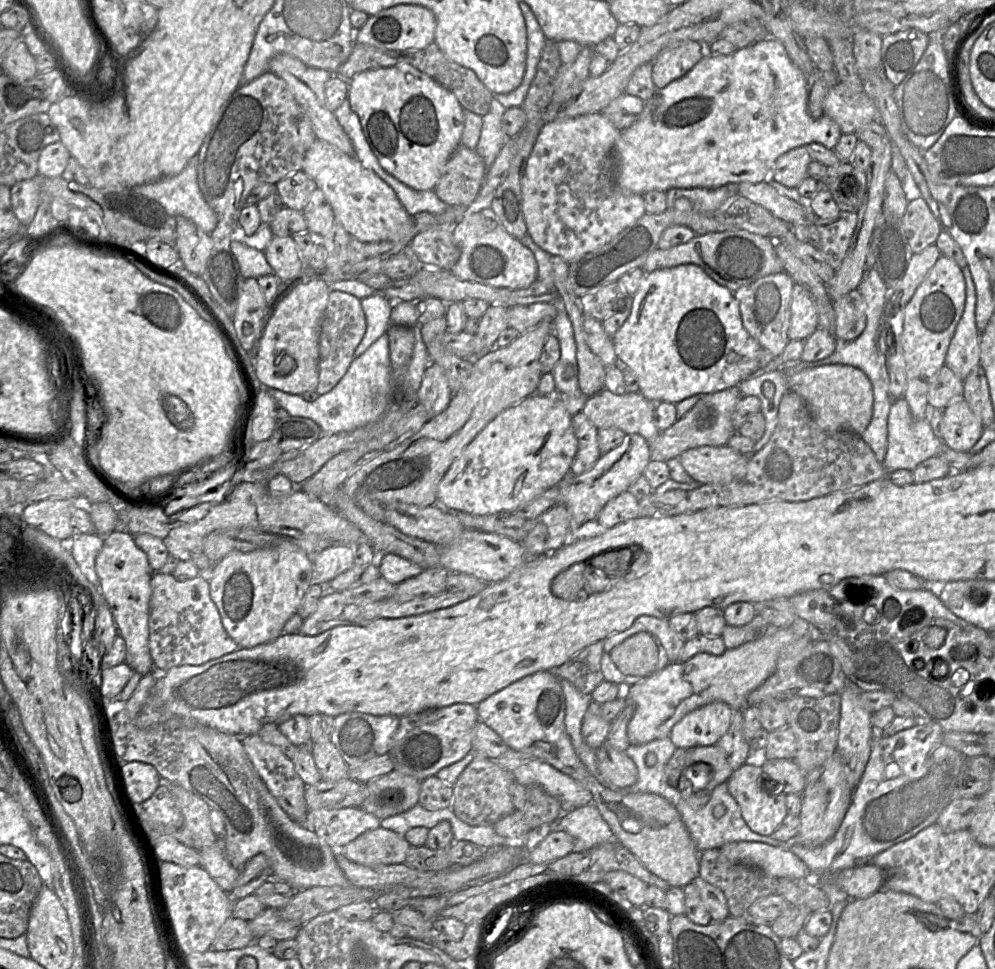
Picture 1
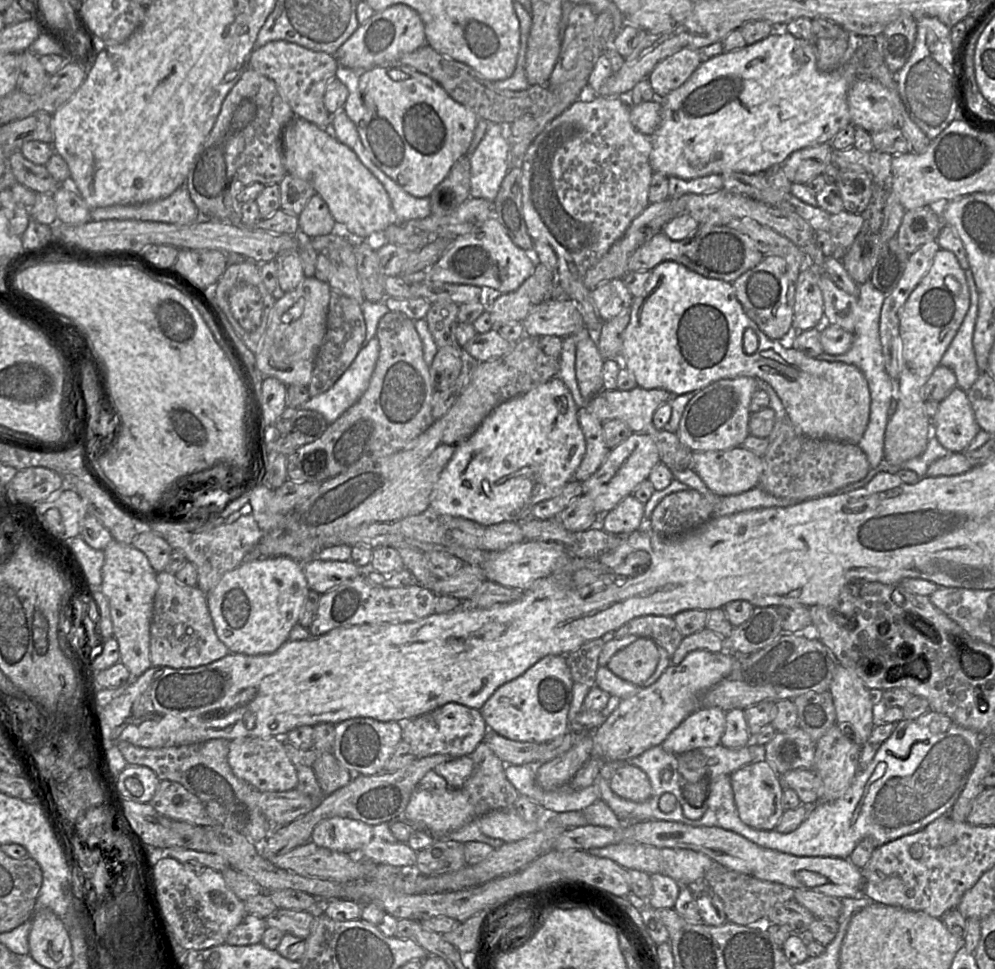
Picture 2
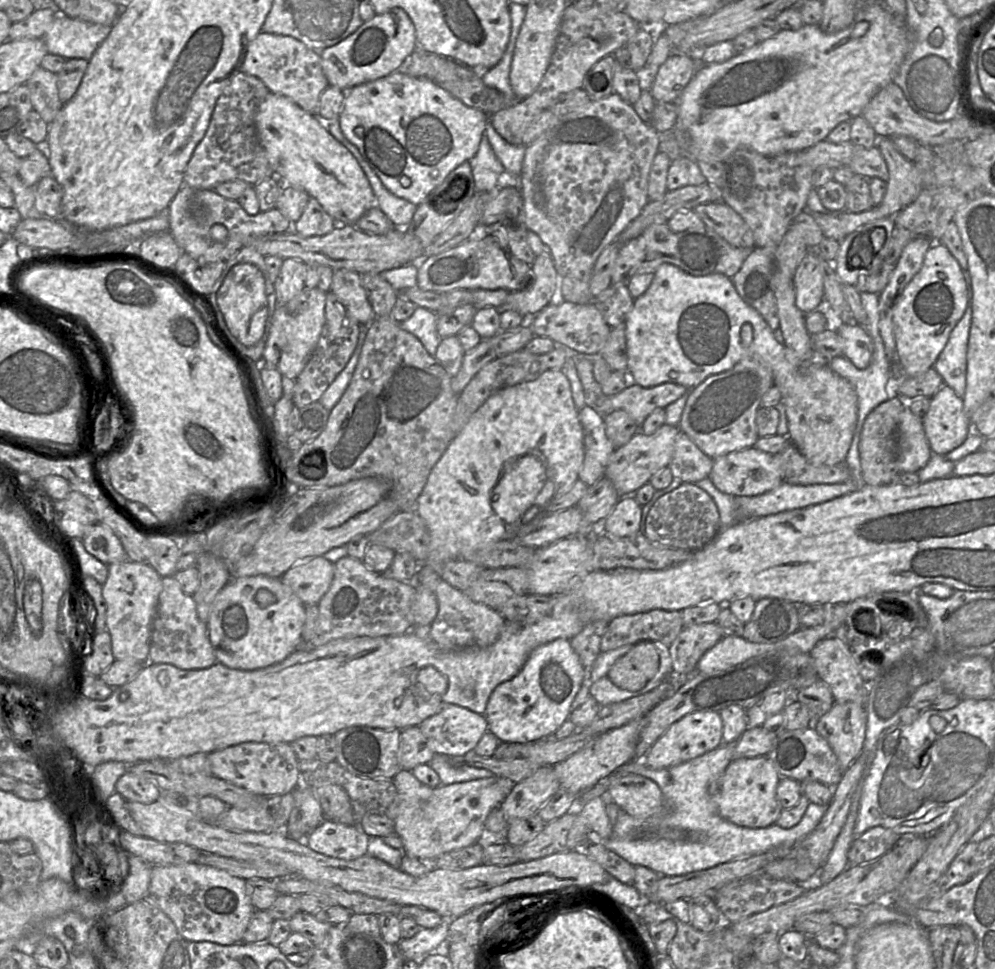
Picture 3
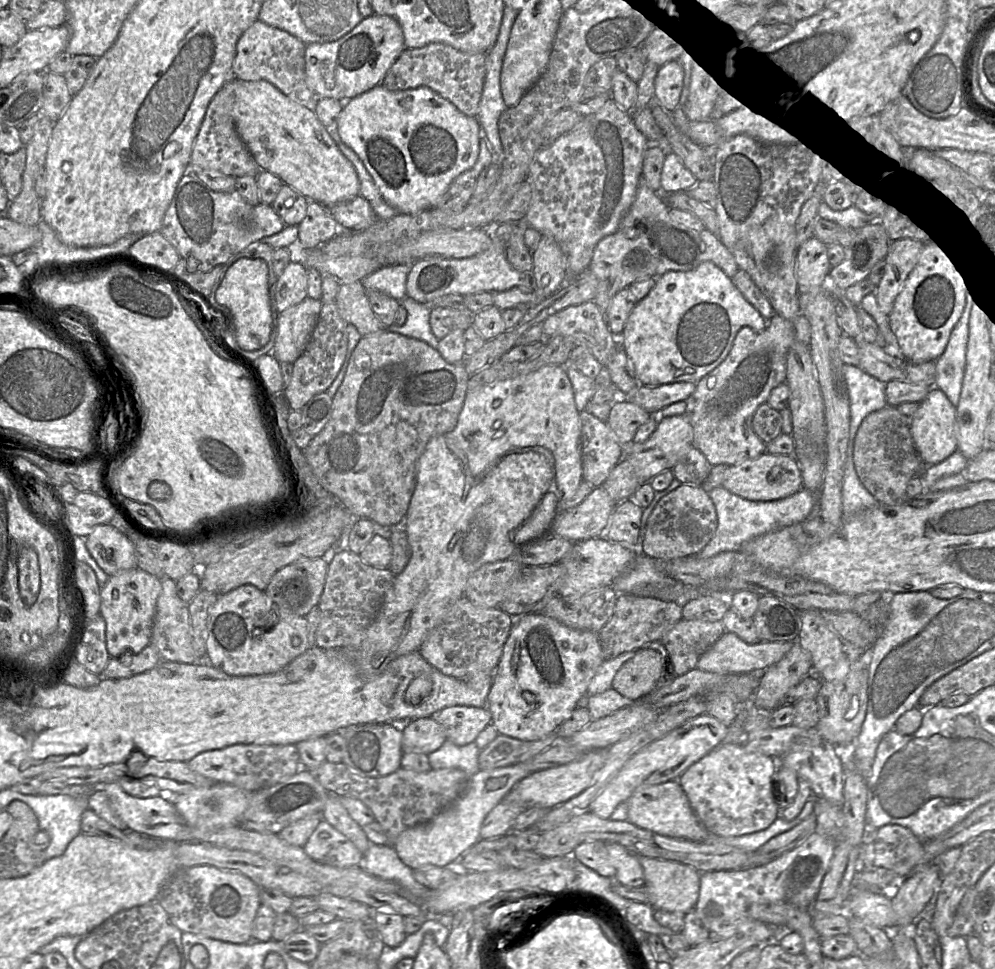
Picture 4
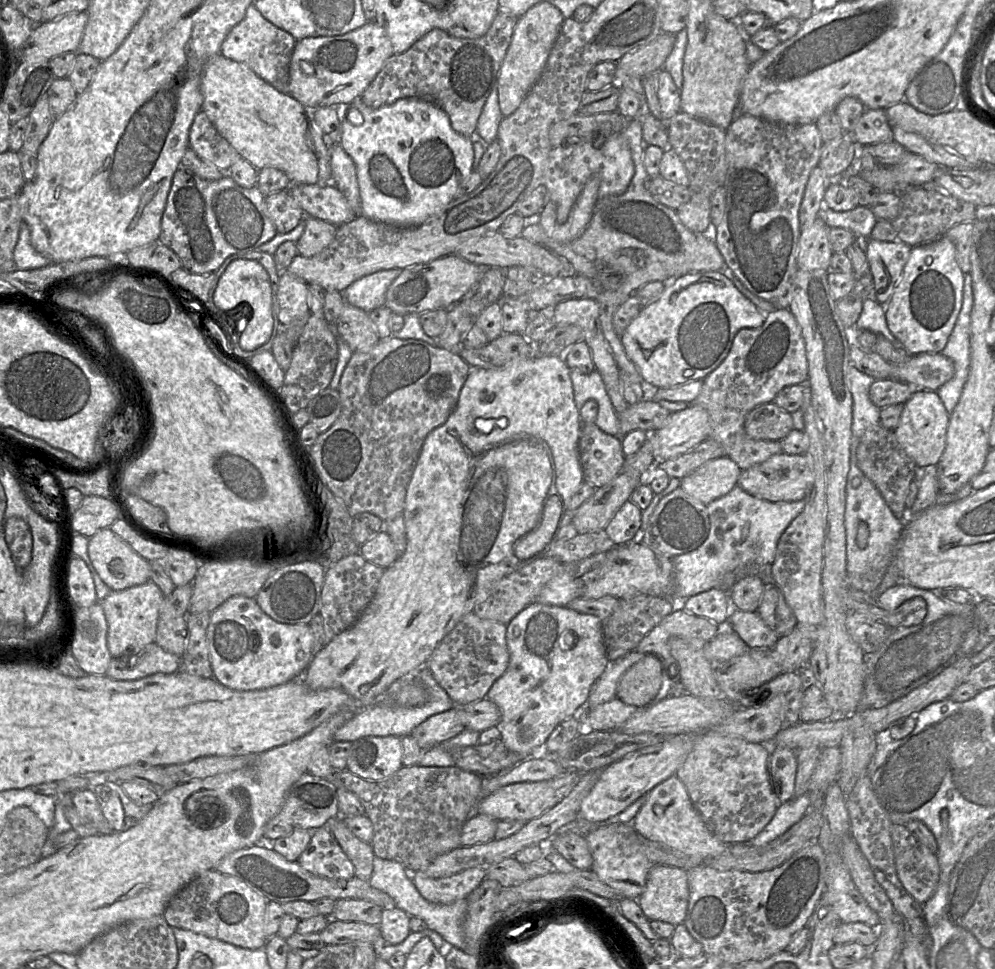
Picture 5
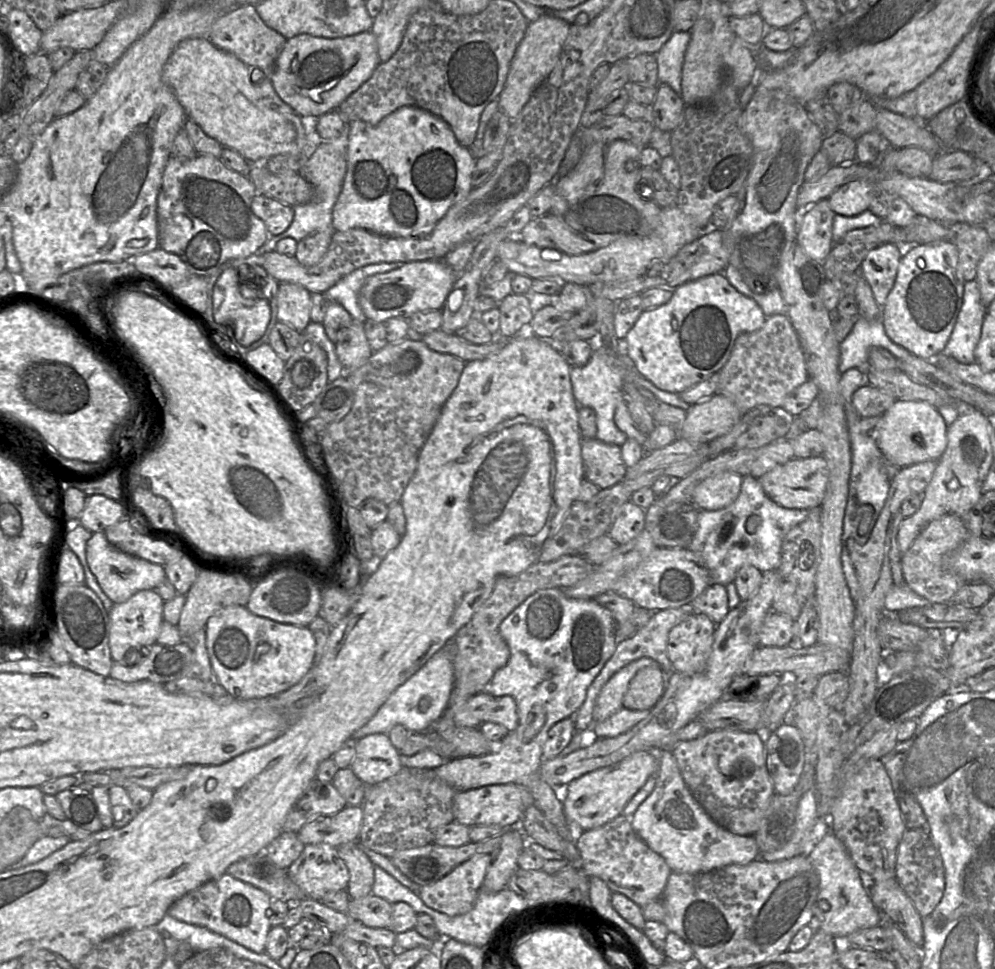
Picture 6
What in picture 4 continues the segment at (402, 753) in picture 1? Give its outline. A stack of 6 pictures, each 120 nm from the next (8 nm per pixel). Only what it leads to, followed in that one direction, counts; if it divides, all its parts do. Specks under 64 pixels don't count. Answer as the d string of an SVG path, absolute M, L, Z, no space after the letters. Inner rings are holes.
M450 706L432 717L445 728L447 740L457 746L475 742L478 735L492 723L487 707Z

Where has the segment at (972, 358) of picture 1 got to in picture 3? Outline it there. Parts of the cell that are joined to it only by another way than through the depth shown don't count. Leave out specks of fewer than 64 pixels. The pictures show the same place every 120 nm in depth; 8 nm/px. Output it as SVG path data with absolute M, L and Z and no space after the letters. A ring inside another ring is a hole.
M963 271L967 287L967 307L963 317L951 331L948 342L934 364L944 385L963 398L966 390L967 351L972 324L973 293L970 274Z

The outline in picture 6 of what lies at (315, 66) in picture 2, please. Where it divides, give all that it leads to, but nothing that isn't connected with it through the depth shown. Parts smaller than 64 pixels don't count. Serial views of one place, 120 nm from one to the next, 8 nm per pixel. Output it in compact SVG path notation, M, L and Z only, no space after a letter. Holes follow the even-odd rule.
M244 4L220 16L212 25L208 39L218 48L232 53L244 63L258 67L271 79L276 60L281 53L286 38L268 27L256 12L255 5Z

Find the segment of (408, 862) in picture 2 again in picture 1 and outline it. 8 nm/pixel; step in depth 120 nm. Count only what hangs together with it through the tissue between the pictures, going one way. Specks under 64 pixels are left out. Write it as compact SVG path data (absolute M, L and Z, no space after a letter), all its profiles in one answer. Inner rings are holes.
M379 827L363 833L337 851L354 863L377 866L404 864L410 847L404 837Z

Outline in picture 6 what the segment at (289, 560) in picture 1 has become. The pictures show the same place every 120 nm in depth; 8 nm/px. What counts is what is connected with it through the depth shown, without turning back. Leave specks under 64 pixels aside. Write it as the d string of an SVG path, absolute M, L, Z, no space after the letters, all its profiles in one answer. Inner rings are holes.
M233 605L212 615L205 626L206 647L220 685L234 699L273 697L297 684L313 666L315 638L308 627L279 623Z

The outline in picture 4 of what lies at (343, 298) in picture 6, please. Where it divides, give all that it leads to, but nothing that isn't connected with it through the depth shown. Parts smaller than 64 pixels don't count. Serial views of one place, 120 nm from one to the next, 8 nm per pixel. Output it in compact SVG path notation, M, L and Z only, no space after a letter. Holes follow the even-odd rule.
M411 265L384 266L362 280L366 291L377 290L402 301L406 295L406 281Z

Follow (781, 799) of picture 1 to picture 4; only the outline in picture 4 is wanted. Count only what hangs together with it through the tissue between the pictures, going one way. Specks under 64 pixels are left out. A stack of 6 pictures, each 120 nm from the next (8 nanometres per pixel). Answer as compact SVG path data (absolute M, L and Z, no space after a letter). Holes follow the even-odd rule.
M721 743L678 778L697 818L710 835L733 837L768 828L781 814L773 796L776 759L748 751L743 743Z

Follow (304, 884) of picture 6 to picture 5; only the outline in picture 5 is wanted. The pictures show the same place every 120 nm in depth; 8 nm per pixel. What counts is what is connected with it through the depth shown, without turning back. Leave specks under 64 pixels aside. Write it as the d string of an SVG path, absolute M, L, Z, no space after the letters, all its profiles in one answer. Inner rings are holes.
M326 826L312 834L309 844L297 860L306 871L331 879L351 879L355 868Z

